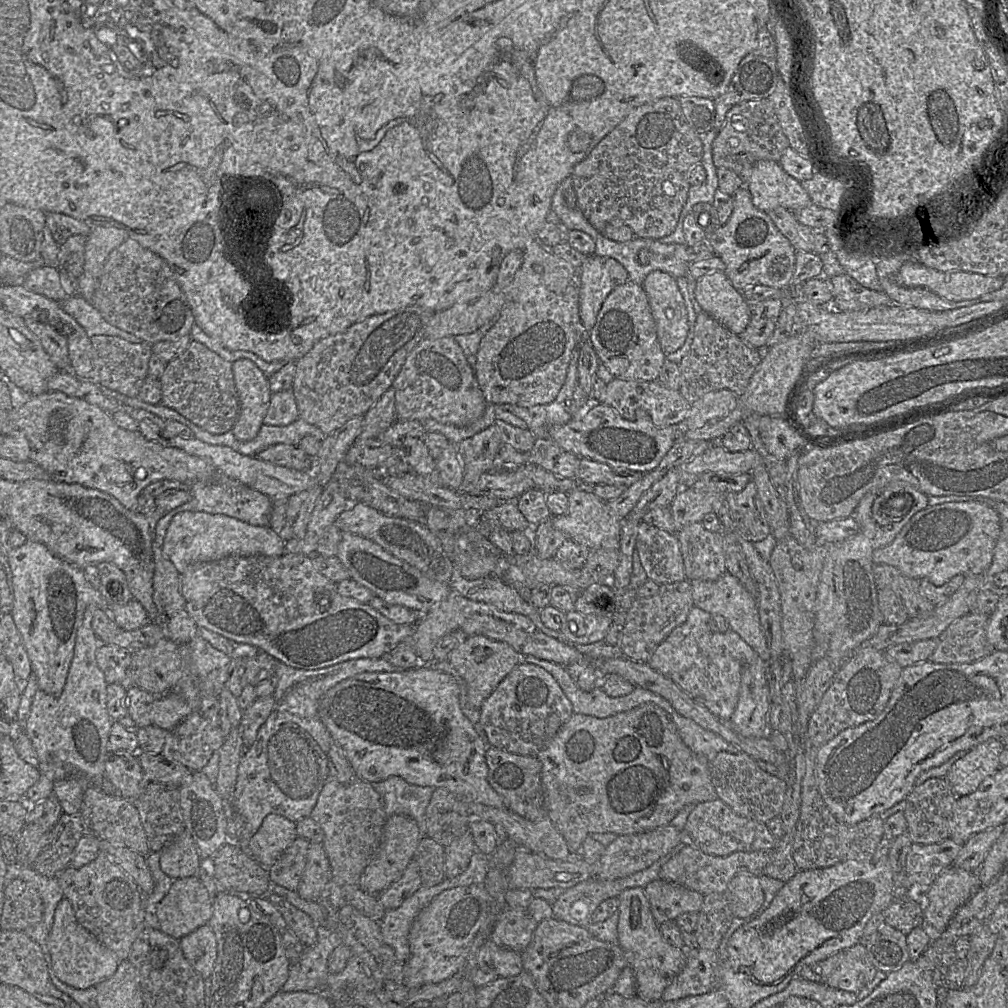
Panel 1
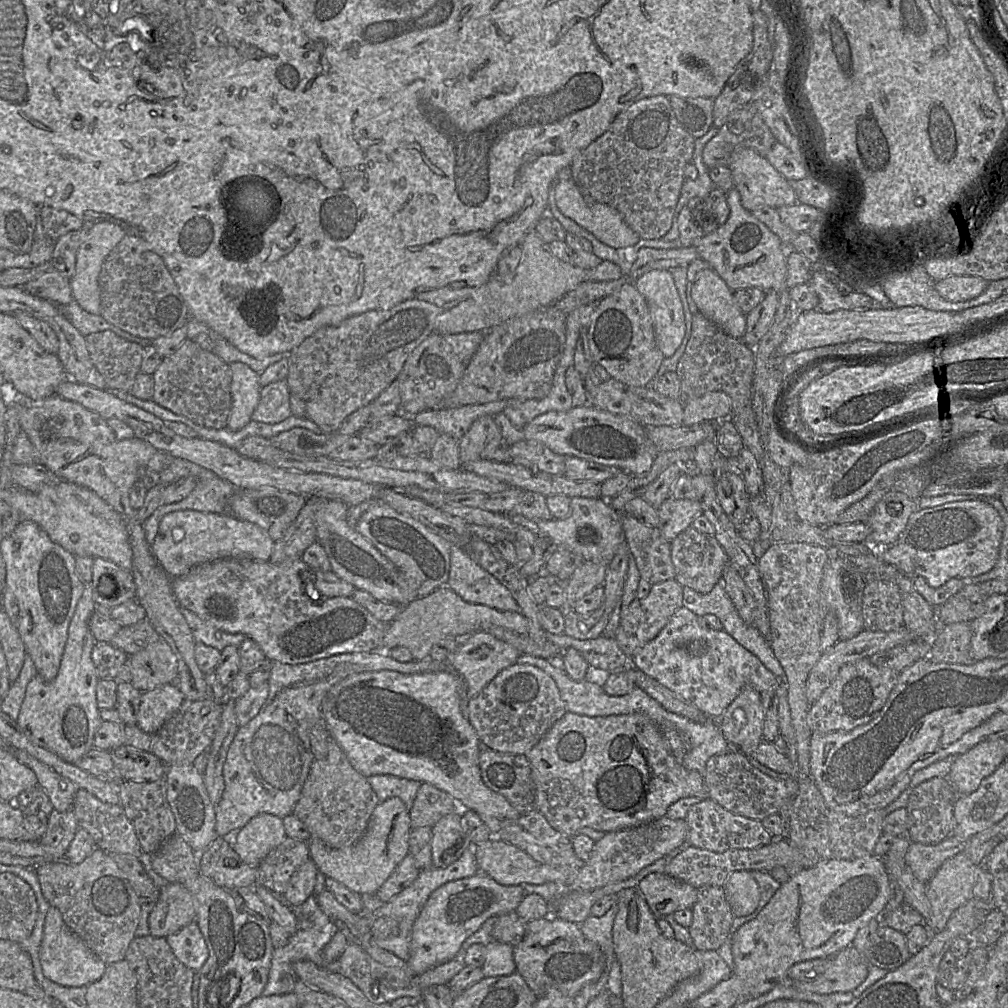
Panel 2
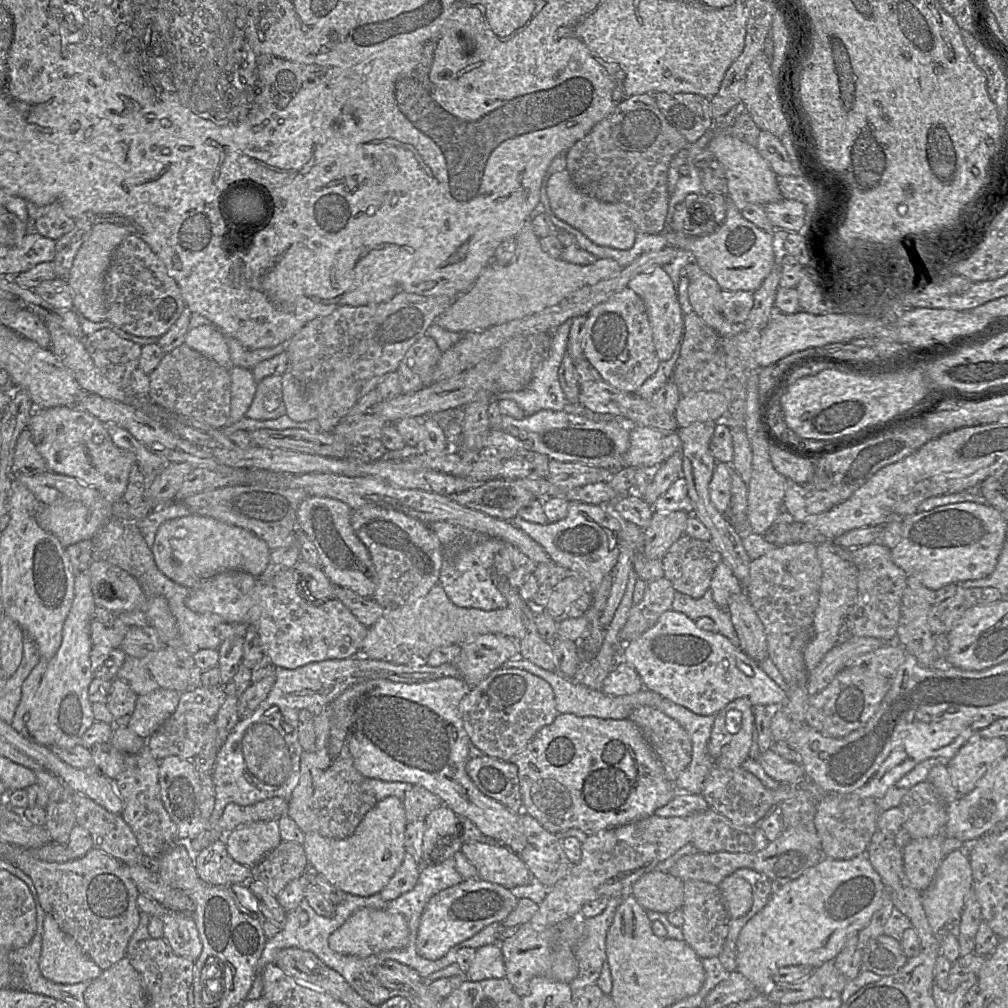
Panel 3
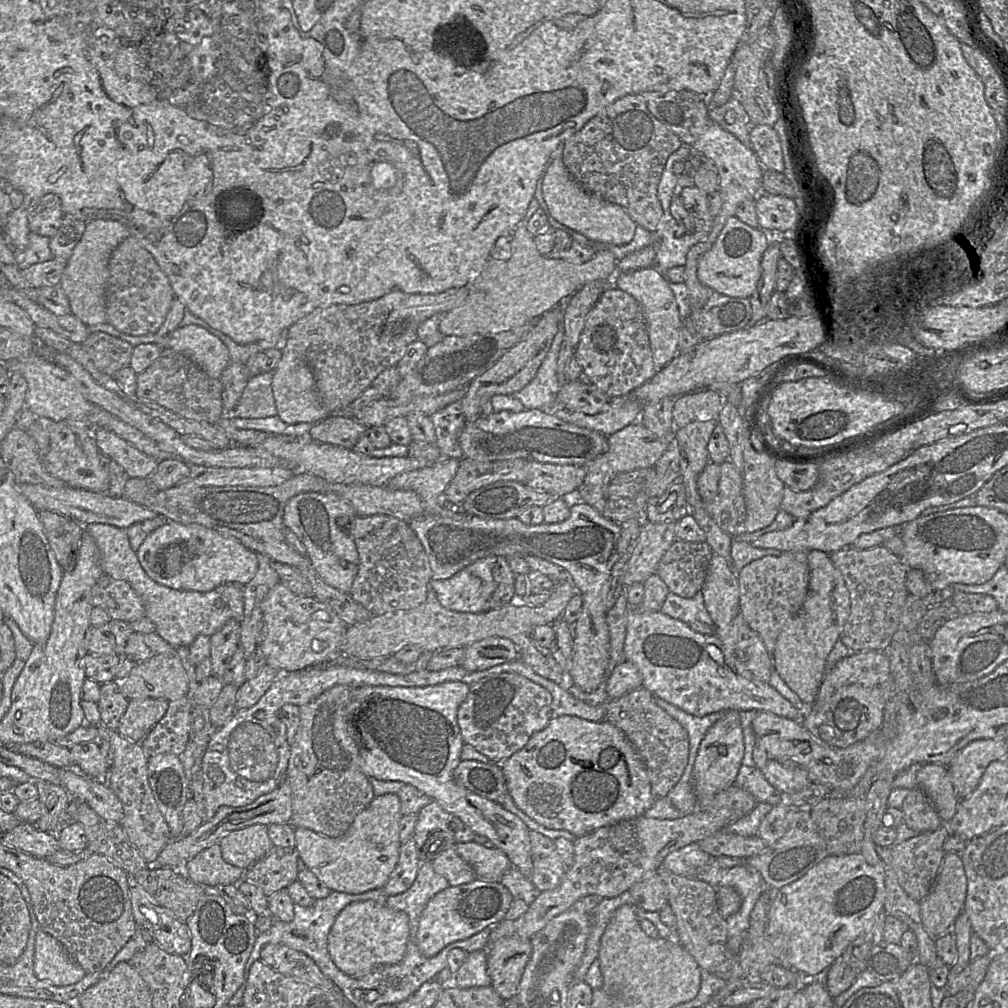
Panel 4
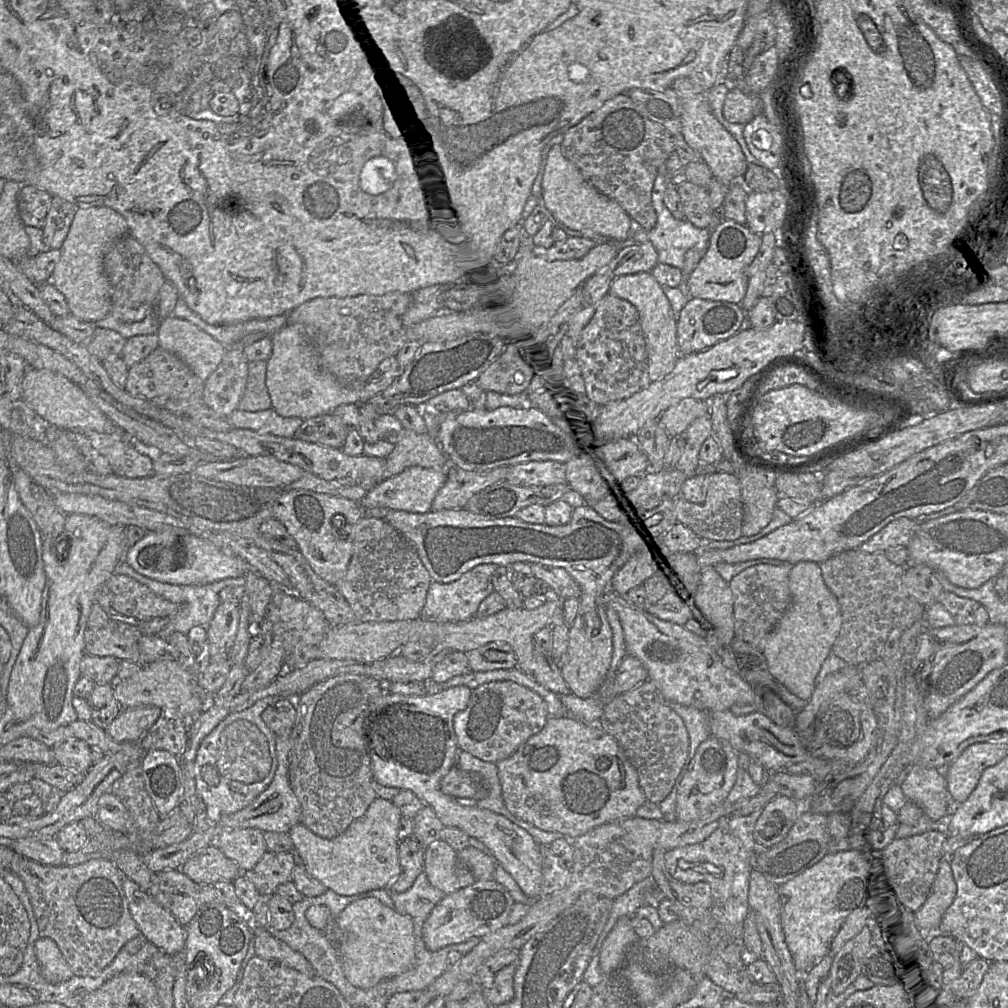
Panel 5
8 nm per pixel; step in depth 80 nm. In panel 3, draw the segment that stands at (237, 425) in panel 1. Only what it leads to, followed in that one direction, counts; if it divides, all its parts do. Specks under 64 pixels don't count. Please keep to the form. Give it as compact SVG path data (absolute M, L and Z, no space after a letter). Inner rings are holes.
M232 366L231 403L228 424L234 424L245 417L257 388L257 382L248 368Z

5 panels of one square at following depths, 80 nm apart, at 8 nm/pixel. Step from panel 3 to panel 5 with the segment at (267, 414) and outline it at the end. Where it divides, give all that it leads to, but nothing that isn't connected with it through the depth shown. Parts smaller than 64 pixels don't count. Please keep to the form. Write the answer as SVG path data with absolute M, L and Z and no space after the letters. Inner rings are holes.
M253 361L248 367L246 389L238 404L238 410L258 412L272 409L269 391L266 385L267 362Z

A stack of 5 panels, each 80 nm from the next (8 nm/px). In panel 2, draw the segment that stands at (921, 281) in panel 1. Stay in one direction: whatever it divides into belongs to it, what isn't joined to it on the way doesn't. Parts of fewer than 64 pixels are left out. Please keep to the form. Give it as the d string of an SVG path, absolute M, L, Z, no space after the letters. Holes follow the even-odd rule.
M950 275L942 280L934 281L938 293L949 301L963 301L981 294L989 281L978 276Z

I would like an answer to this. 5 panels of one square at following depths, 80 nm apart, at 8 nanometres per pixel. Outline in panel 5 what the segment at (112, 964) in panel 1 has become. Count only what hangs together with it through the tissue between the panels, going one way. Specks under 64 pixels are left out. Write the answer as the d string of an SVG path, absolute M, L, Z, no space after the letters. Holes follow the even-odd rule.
M39 937L35 942L35 953L43 978L50 983L62 983L74 974L57 944L48 937Z

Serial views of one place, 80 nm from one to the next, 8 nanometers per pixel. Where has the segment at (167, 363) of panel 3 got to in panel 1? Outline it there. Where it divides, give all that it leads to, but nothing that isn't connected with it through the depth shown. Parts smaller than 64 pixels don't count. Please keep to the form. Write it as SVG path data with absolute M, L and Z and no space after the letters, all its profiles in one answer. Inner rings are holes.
M191 340L180 356L165 365L159 382L162 405L174 409L187 420L212 434L231 431L239 413L232 363L222 359L200 342Z

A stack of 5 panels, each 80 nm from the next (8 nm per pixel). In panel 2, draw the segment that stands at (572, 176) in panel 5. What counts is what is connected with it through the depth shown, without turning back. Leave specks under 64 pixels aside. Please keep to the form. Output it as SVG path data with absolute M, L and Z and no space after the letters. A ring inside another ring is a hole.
M572 178L559 181L554 192L560 212L593 234L600 242L613 248L623 248L636 244L640 239L616 209L603 203L586 201Z

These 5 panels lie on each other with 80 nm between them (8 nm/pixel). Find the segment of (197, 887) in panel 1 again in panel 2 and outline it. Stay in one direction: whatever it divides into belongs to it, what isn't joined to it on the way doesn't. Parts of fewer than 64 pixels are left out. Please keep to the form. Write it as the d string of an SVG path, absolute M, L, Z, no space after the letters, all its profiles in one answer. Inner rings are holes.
M181 884L160 888L156 905L149 916L150 935L166 938L196 921L195 899Z

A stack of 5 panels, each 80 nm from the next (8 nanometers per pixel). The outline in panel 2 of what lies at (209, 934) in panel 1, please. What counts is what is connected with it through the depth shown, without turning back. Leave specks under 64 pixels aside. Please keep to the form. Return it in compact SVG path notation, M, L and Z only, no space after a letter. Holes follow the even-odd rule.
M196 921L165 939L185 966L196 973L201 972L209 958L209 950Z

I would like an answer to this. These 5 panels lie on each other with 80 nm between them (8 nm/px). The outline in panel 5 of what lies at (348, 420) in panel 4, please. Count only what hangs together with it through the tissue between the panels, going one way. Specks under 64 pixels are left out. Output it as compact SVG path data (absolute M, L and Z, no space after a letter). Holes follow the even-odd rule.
M327 414L304 420L295 432L294 438L326 447L341 449L349 430L339 417Z

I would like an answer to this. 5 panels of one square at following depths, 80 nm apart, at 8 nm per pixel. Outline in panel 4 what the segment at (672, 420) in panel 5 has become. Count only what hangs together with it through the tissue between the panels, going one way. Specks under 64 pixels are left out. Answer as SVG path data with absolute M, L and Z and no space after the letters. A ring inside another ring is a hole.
M708 388L695 390L676 398L673 406L673 423L675 429L683 428L689 423L717 418L724 398Z

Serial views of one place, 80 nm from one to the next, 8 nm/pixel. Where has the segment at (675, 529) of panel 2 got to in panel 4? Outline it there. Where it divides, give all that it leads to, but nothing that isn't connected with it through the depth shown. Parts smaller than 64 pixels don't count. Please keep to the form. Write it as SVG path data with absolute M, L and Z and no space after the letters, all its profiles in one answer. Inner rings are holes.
M643 522L640 535L627 562L623 582L627 587L643 583L651 574L656 573L658 564L676 540L676 522Z

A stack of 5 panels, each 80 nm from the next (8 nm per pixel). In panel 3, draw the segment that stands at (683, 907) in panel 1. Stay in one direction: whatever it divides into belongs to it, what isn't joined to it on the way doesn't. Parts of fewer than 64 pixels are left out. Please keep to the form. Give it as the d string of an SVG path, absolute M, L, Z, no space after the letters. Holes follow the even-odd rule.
M654 869L634 882L628 895L633 896L646 911L668 914L683 905L683 881Z

